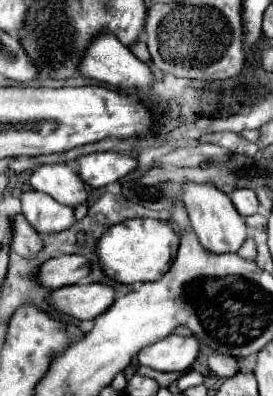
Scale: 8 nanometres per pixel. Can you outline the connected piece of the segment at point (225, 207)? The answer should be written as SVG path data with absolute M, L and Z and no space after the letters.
M185 182L183 202L185 202L185 208L189 212L191 226L193 226L203 248L207 248L215 254L237 252L241 248L241 244L247 238L247 226L225 192L221 192L217 186L211 186L211 182L205 182L205 184Z

